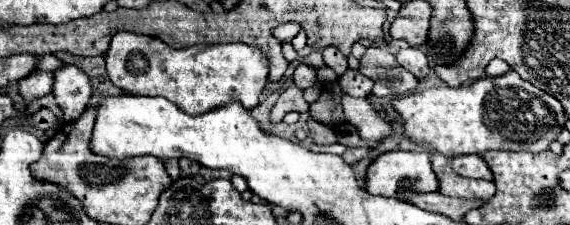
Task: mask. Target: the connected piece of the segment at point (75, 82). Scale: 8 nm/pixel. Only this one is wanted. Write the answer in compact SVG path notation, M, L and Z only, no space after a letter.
M65 65L55 71L55 83L53 83L53 95L57 105L65 113L65 121L75 121L81 117L81 113L87 109L93 87L87 73L77 69L75 65Z

